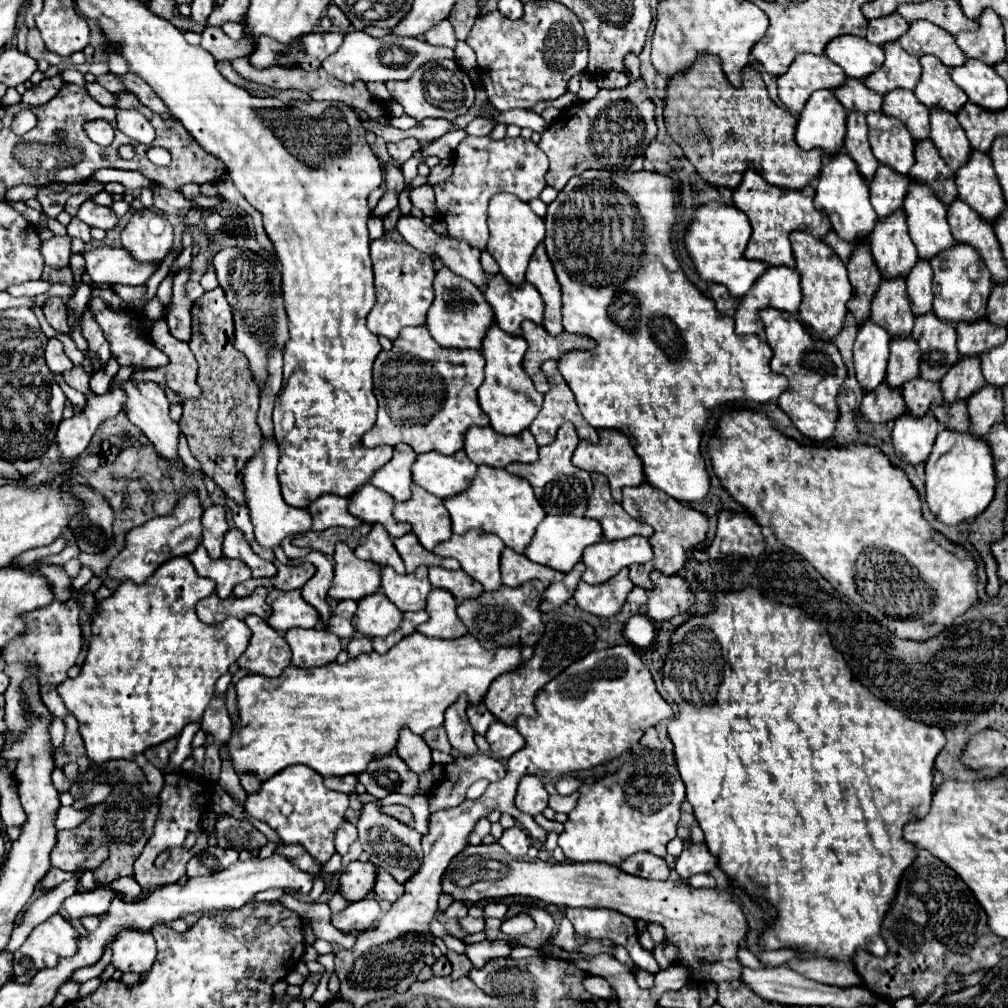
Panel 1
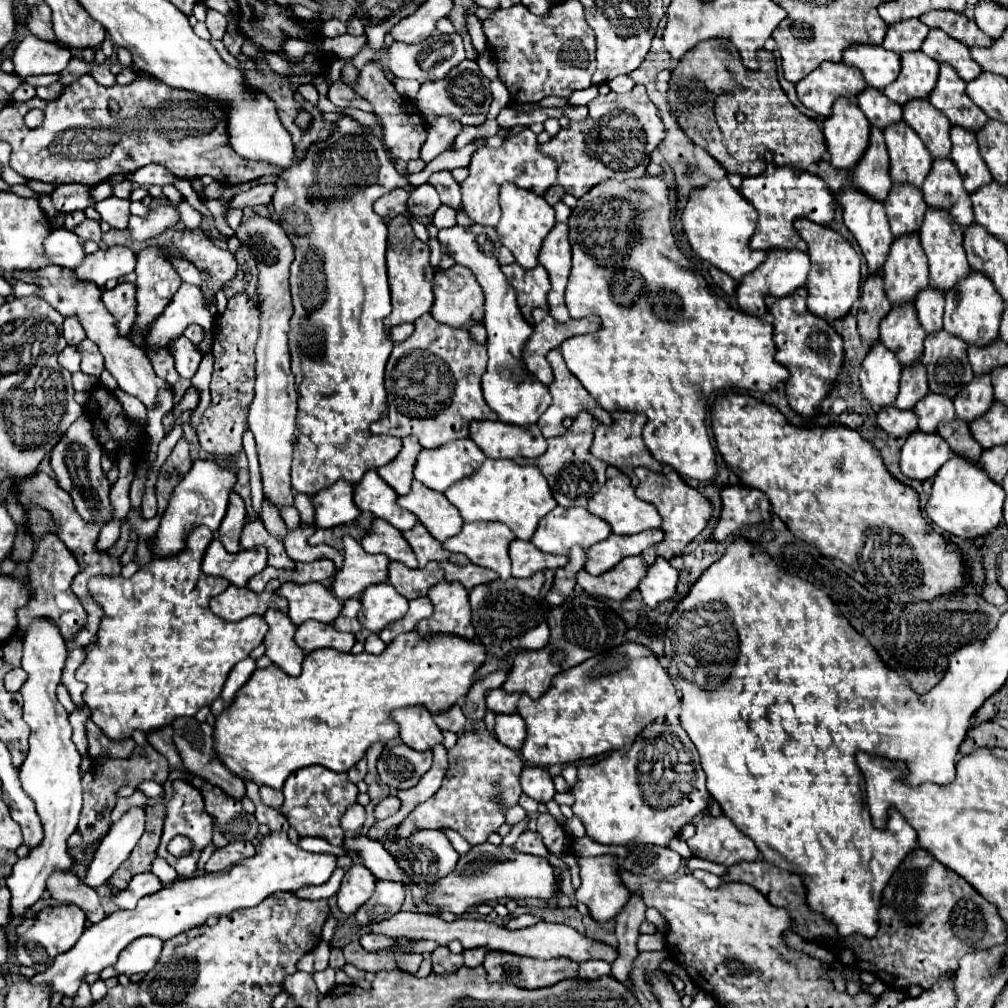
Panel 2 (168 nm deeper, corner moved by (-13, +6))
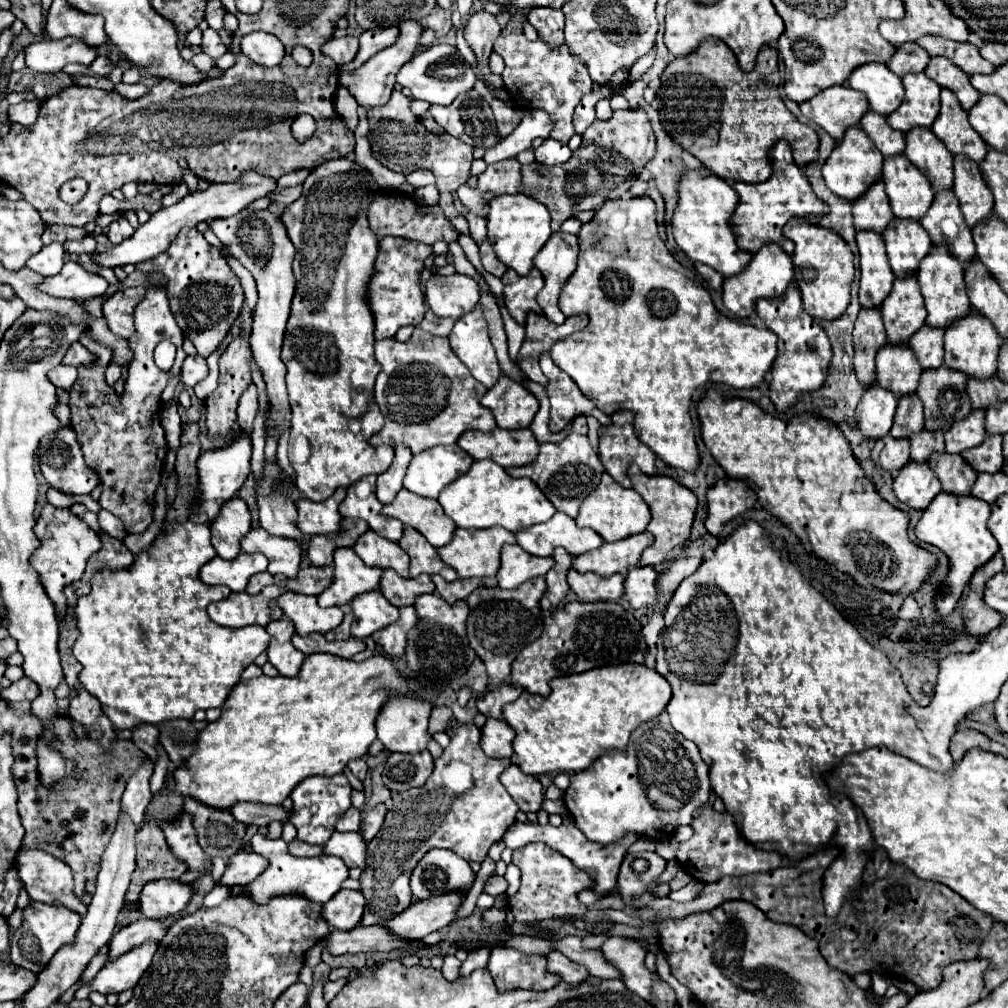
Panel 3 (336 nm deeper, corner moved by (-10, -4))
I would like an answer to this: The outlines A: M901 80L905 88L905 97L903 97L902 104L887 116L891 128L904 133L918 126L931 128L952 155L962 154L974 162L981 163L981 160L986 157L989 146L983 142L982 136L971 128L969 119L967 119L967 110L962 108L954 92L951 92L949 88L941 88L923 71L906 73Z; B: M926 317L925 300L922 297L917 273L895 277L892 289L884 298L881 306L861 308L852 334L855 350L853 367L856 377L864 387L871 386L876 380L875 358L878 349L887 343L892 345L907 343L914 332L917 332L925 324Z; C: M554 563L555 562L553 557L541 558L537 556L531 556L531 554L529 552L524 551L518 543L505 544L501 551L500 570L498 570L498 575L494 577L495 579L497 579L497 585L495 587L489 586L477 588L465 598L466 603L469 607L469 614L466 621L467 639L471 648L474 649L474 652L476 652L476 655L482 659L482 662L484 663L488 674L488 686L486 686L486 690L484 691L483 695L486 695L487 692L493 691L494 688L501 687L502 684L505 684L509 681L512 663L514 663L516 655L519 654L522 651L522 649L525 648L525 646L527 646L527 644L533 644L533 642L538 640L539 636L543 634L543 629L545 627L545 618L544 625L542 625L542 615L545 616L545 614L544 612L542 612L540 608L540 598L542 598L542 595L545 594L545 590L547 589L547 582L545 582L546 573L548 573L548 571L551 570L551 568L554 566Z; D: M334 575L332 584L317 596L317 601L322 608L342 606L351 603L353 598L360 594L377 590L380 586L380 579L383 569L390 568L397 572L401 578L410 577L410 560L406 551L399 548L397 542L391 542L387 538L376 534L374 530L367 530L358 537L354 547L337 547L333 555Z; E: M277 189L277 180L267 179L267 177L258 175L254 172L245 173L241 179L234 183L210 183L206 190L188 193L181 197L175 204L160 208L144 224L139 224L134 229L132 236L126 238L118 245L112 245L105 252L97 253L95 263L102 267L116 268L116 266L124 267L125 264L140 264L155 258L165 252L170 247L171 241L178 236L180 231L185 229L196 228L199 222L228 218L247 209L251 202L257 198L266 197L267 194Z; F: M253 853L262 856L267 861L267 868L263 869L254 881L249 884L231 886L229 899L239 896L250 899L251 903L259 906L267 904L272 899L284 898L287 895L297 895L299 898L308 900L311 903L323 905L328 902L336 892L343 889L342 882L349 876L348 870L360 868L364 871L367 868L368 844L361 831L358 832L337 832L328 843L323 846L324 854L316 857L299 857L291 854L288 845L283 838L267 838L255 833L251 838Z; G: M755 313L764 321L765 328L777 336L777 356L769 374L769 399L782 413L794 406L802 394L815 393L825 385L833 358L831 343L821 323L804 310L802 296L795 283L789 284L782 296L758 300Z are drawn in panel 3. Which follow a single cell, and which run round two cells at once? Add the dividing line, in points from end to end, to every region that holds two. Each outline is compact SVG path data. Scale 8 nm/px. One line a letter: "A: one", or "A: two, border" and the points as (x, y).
A: two, border (941, 88), (938, 112), (931, 127)
B: two, border (879, 307), (883, 325), (887, 342)
C: two, border (544, 577), (539, 576), (527, 579), (517, 587), (512, 588), (504, 588), (497, 585)
D: two, border (353, 547), (353, 551), (364, 563), (382, 569)
E: one
F: two, border (324, 854), (337, 856), (348, 869)
G: one

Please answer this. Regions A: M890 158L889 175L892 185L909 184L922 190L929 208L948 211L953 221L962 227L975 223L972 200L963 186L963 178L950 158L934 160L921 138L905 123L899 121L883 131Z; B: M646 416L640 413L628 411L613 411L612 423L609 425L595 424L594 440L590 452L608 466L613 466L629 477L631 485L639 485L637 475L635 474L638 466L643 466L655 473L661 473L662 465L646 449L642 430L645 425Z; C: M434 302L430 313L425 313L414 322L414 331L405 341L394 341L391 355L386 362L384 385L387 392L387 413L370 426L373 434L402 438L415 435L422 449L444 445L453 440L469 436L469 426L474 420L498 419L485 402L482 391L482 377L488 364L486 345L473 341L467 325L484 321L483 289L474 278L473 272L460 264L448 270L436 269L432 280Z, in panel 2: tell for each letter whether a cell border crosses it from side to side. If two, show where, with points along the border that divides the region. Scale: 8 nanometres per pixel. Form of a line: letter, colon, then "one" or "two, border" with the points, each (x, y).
A: two, border (934, 160), (924, 177), (922, 186), (919, 188)
B: one
C: two, border (429, 313), (442, 324), (466, 328)

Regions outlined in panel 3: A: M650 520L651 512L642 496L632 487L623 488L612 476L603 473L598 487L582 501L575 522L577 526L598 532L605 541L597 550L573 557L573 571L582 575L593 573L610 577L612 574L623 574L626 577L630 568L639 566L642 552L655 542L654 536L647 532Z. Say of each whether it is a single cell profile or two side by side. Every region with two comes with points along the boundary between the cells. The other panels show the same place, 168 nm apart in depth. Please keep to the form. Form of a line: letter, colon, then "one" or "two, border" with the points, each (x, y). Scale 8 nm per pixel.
A: two, border (646, 531), (634, 533), (617, 541), (604, 541)

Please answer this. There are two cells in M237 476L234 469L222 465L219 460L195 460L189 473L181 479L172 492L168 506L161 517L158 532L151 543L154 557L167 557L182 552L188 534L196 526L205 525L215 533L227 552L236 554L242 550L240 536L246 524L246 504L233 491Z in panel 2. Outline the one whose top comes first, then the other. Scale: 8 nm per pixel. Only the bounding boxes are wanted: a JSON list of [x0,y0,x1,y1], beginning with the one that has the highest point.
[[151,460,237,557],[215,491,247,554]]

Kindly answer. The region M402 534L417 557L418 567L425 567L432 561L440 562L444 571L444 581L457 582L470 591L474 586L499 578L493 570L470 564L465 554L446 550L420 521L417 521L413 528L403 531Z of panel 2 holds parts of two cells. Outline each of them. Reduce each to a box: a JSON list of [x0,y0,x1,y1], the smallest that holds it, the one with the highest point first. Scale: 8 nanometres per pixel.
[[403,521,470,567],[441,562,498,591]]

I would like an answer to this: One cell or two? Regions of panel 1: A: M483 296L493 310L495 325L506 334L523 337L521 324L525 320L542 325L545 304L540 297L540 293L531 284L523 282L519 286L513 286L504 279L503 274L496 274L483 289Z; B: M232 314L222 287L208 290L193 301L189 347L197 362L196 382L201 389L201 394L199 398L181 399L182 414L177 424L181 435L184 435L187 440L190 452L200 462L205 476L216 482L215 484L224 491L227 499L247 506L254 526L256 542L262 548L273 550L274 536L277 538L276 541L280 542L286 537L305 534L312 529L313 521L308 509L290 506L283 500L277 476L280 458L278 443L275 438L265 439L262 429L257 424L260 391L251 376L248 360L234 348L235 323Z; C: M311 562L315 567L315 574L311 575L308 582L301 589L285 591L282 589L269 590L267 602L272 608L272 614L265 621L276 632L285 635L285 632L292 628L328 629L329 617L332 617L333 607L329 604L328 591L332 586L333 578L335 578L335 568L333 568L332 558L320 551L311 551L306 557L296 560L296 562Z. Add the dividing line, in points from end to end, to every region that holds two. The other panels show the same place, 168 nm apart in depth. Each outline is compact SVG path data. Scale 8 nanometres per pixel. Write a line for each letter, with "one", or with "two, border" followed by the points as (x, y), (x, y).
A: one
B: two, border (264, 438), (257, 452), (243, 467), (242, 482), (247, 505)
C: two, border (301, 589), (301, 595), (319, 613), (320, 625)

